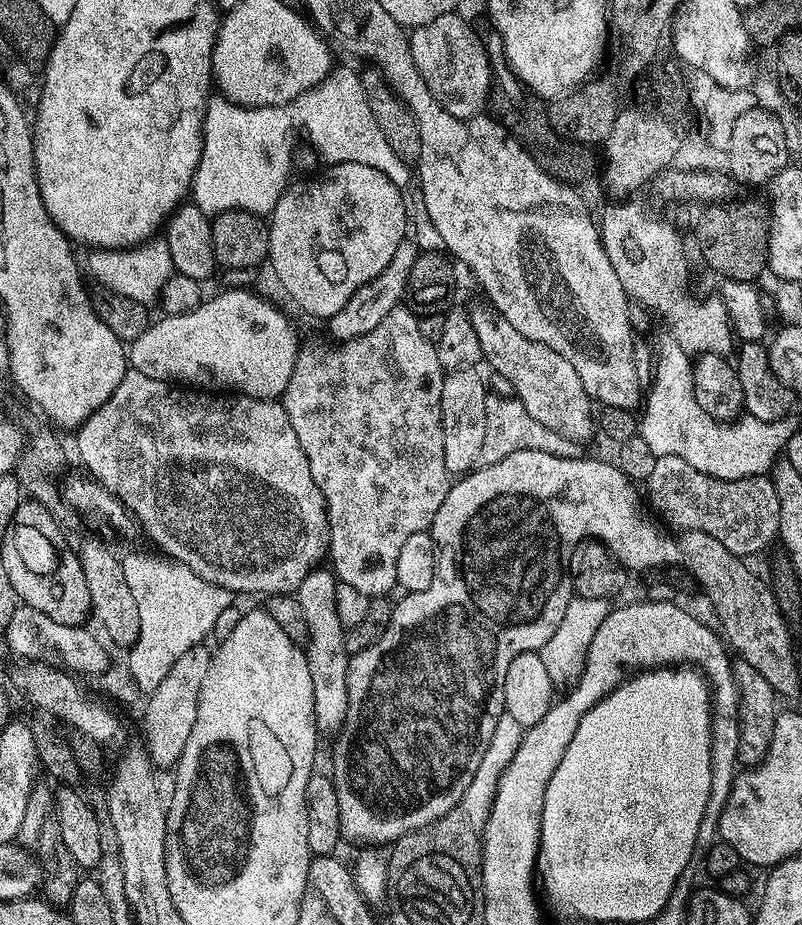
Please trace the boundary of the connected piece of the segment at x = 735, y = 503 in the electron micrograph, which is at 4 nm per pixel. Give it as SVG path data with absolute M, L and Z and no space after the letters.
M658 456L646 488L646 500L651 511L669 529L680 528L681 533L710 534L710 538L718 538L724 543L733 539L732 530L740 529L742 524L767 526L773 524L780 515L778 490L768 476L723 480L702 474L702 470L694 470L694 466L686 462L686 458Z

